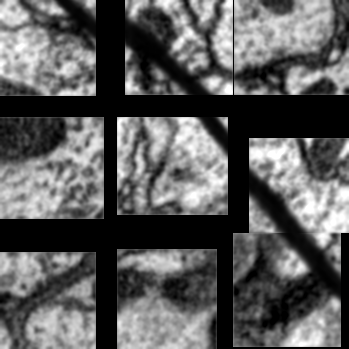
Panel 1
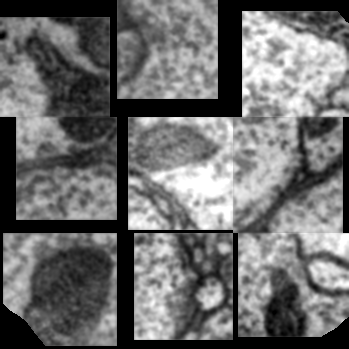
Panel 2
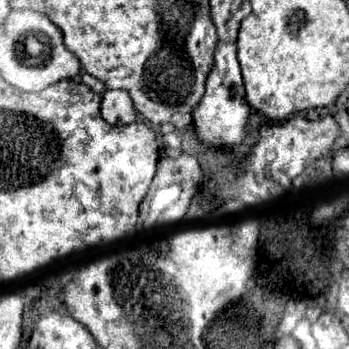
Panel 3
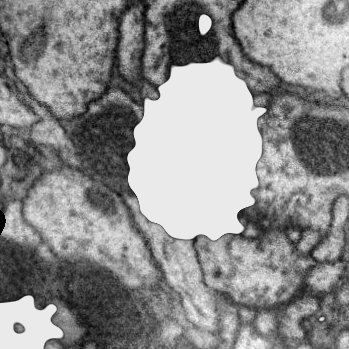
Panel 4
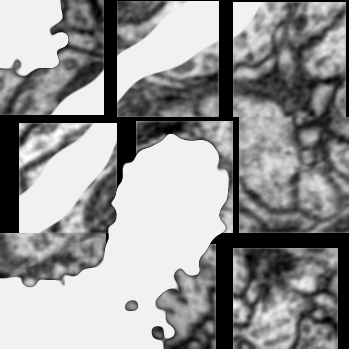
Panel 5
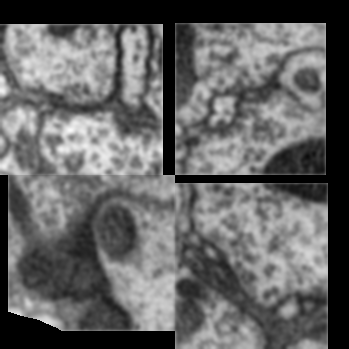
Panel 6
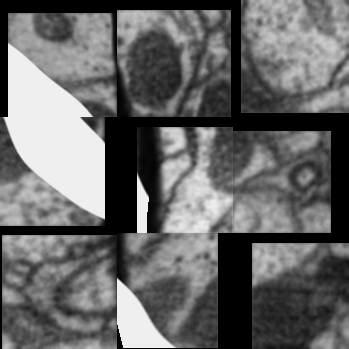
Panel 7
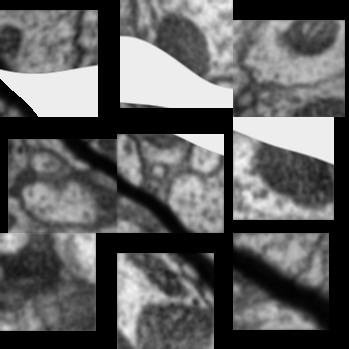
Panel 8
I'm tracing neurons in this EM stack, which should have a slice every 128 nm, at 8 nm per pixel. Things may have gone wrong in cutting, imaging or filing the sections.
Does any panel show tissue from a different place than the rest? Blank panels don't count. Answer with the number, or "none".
5

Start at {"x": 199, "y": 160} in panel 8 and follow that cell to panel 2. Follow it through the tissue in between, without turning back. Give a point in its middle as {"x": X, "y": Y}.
{"x": 208, "y": 295}

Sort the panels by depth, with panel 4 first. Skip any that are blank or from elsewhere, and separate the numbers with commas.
4, 7, 8, 3, 6, 1, 2

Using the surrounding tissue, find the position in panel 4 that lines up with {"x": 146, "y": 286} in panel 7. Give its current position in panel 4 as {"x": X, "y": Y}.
{"x": 174, "y": 297}

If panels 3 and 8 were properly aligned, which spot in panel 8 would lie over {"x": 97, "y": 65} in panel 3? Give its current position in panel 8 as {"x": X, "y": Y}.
{"x": 241, "y": 69}

